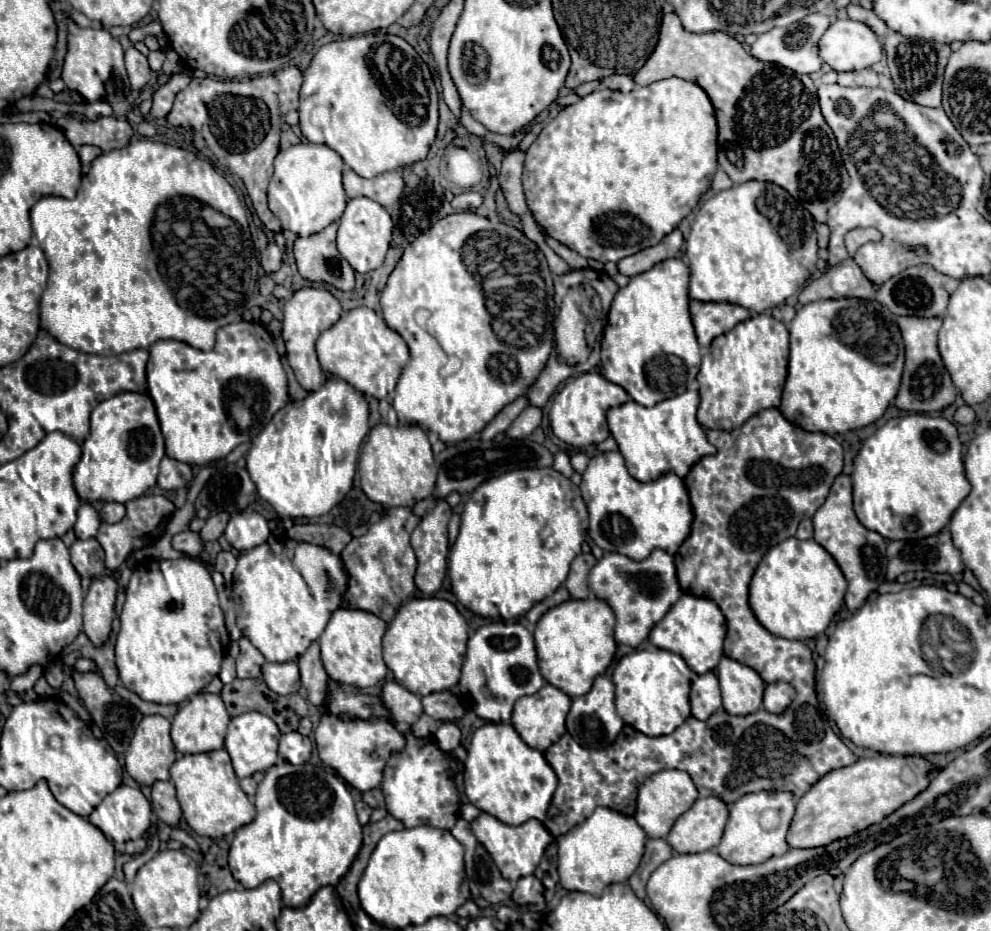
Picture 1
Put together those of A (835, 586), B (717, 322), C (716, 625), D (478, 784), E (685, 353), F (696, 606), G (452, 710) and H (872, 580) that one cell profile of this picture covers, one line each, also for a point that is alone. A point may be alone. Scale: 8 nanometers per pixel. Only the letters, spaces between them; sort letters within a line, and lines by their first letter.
A
B
C F
D
E
G
H

